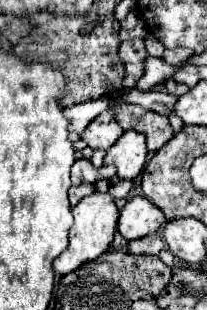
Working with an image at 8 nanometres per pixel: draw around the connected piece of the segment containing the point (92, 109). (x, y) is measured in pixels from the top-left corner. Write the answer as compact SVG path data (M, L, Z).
M99 98L99 100L93 100L93 102L85 102L85 104L77 104L77 106L71 106L71 108L65 108L65 116L71 120L71 132L77 132L81 134L87 124L99 116L101 112L107 110L107 100L105 98Z

